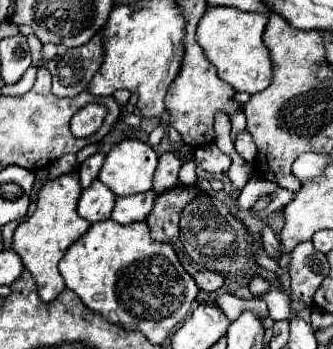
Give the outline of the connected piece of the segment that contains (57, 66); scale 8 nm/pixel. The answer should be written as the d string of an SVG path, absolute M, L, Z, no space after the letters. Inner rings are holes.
M103 31L93 37L93 41L87 41L77 49L67 49L53 59L41 57L41 41L37 41L35 35L29 35L29 47L33 53L33 67L49 69L53 77L53 95L57 97L73 97L85 91L105 57Z

